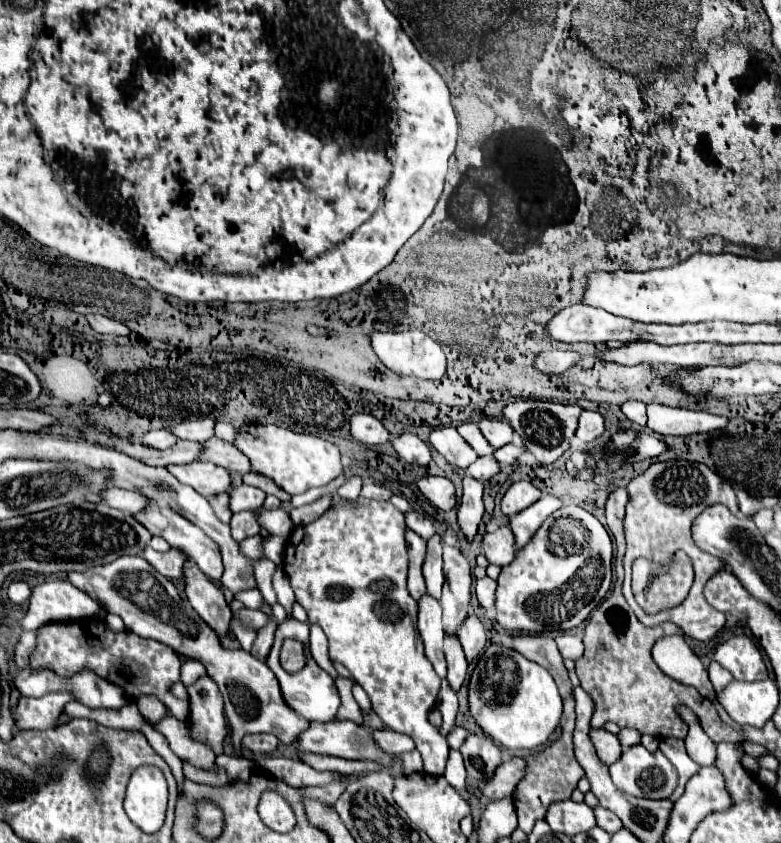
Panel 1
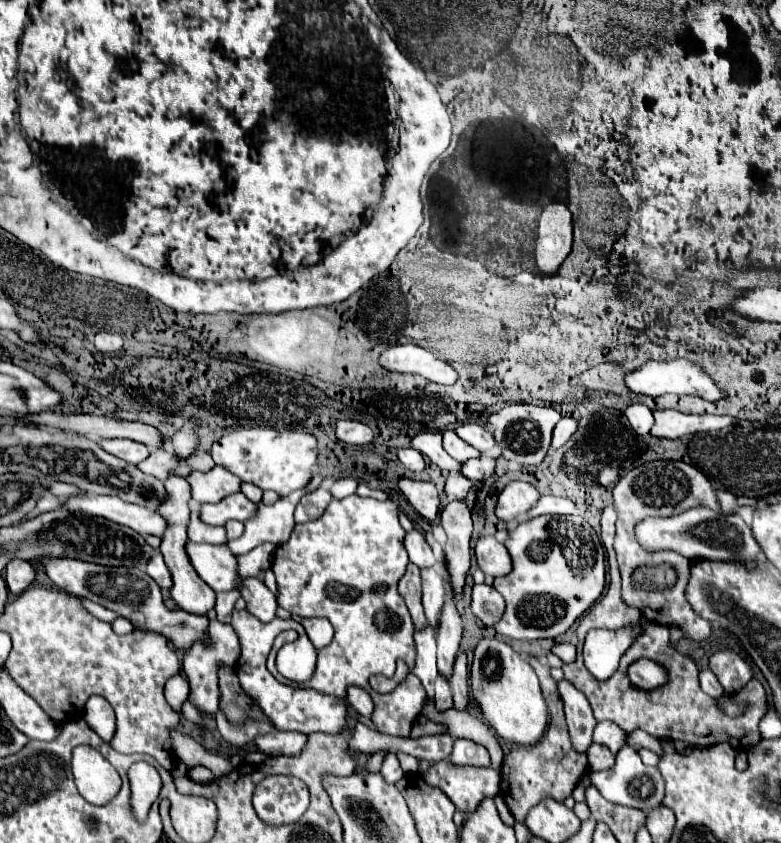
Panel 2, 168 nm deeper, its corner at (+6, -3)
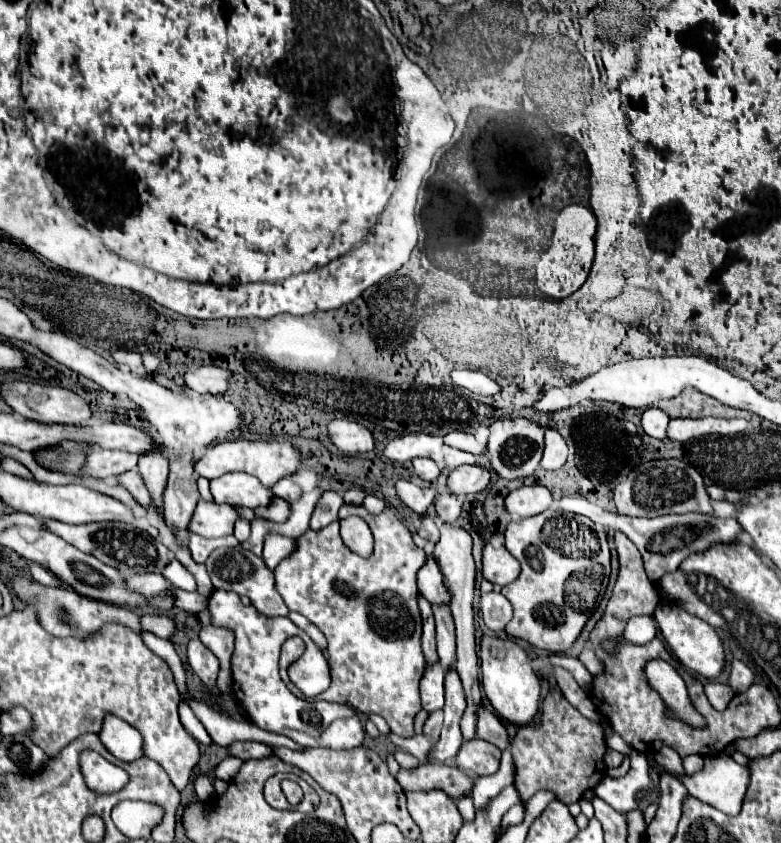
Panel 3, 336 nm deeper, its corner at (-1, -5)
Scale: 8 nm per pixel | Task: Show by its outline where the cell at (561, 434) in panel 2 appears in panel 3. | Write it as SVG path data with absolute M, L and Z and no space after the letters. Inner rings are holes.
M549 428L545 432L545 452L543 452L541 466L545 470L557 470L565 464L565 460L567 460L565 438L555 428Z

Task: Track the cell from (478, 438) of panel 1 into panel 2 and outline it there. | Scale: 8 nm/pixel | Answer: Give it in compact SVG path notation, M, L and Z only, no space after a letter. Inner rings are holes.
M446 430L446 432L442 434L442 446L444 446L444 450L446 450L454 460L458 460L458 462L466 462L466 460L470 460L470 458L478 458L478 456L480 456L480 452L478 452L476 448L472 448L472 446L466 444L464 440L458 440L452 430Z

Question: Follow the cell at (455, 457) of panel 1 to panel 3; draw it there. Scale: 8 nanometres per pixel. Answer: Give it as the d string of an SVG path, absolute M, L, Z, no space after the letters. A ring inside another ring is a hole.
M405 434L387 444L385 456L395 462L413 460L415 456L427 456L437 464L443 464L443 438L429 434Z

